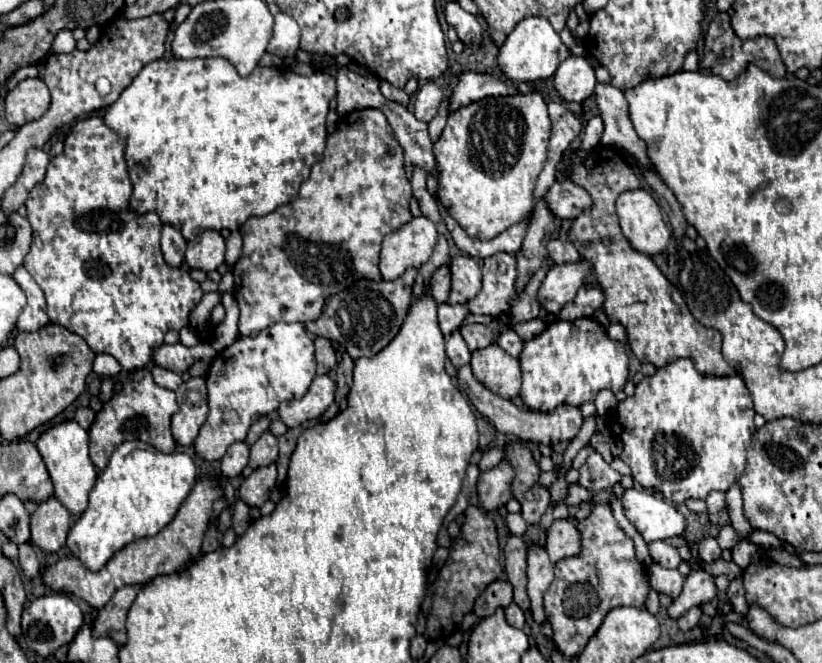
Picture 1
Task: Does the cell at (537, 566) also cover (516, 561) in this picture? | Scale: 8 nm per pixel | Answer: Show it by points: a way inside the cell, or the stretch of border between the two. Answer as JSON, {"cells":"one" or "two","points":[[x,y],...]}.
{"cells":"two","points":[[529,548],[527,555],[526,574],[528,577],[527,593],[528,598],[531,602],[530,616]]}

